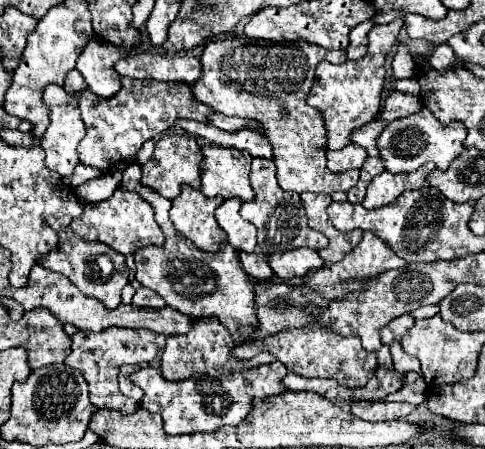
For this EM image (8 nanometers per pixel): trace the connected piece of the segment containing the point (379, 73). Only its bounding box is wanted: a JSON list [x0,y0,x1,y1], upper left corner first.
[309,17,403,149]

